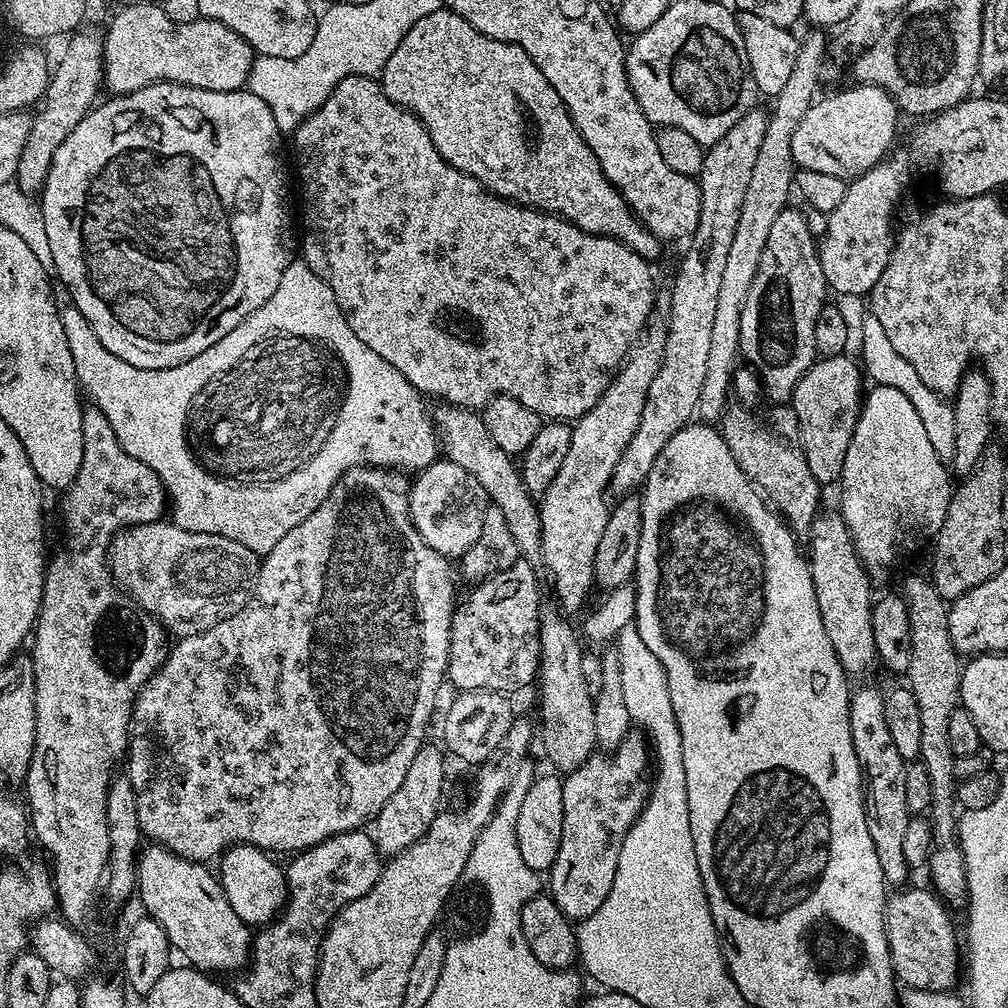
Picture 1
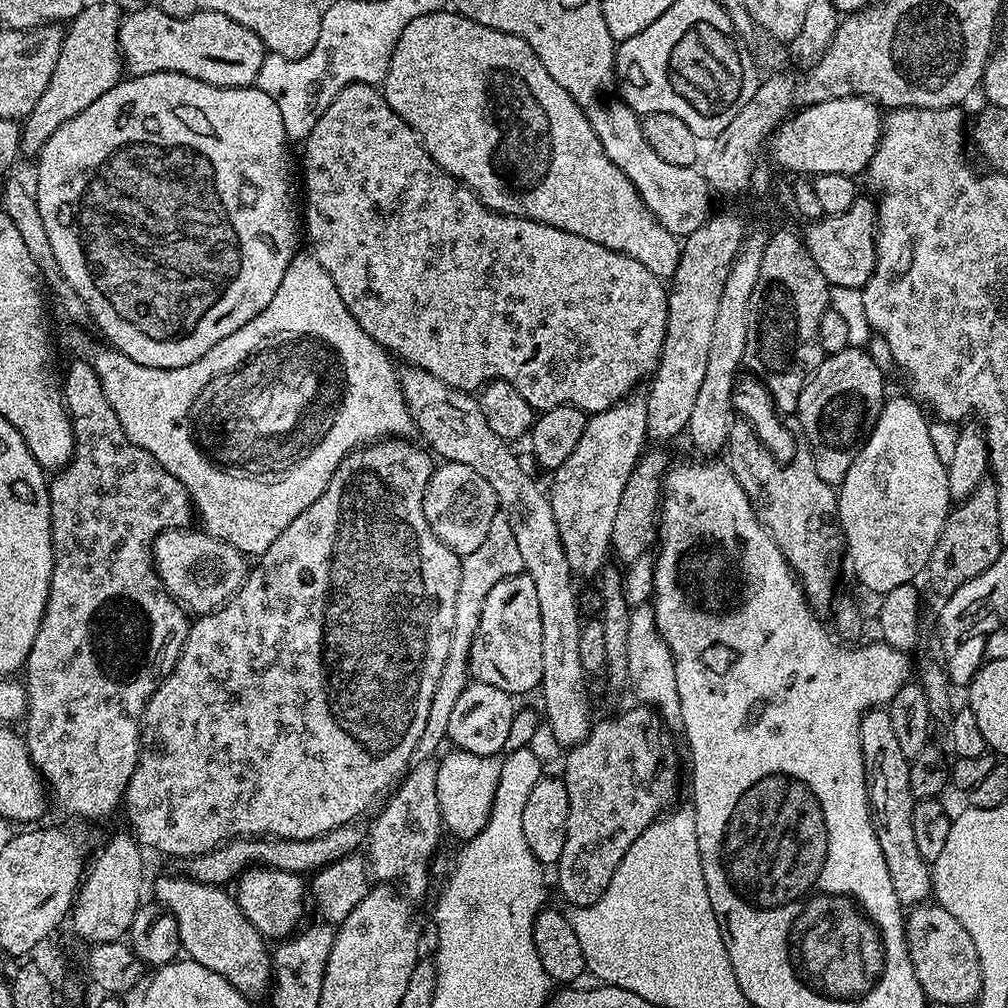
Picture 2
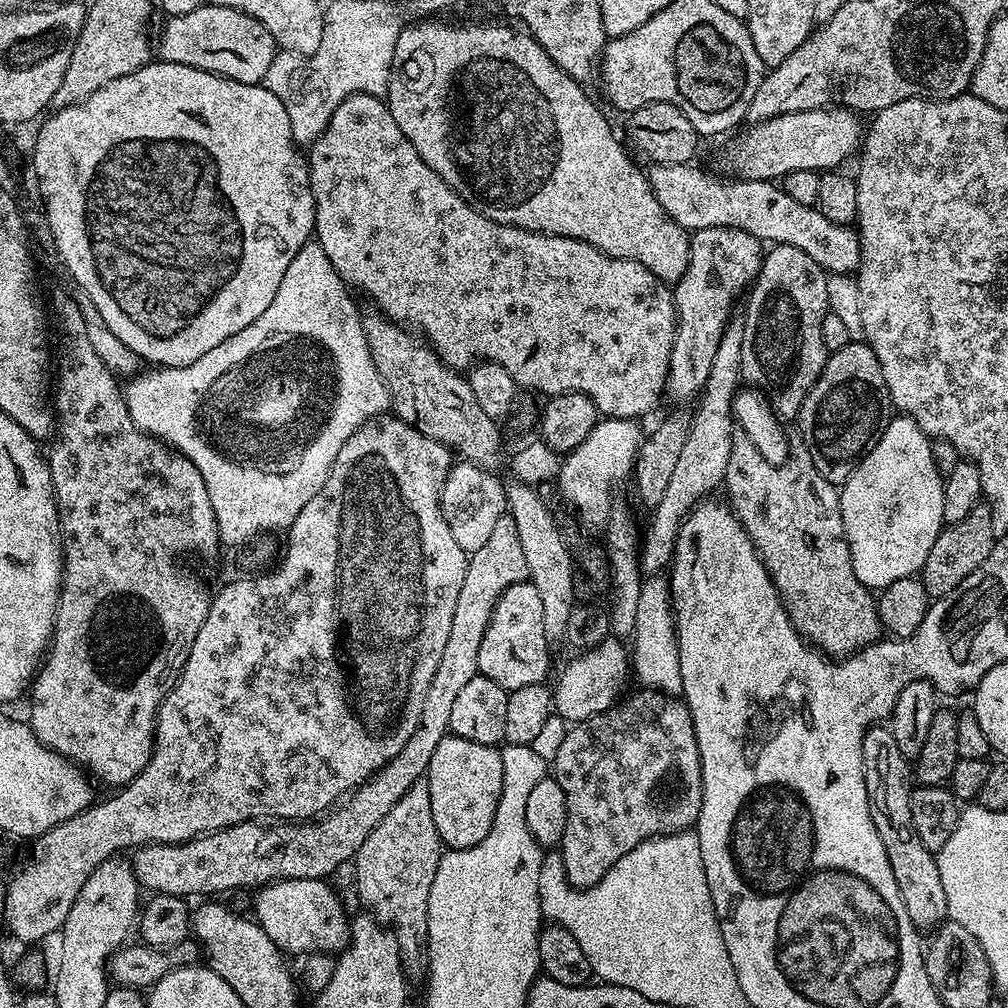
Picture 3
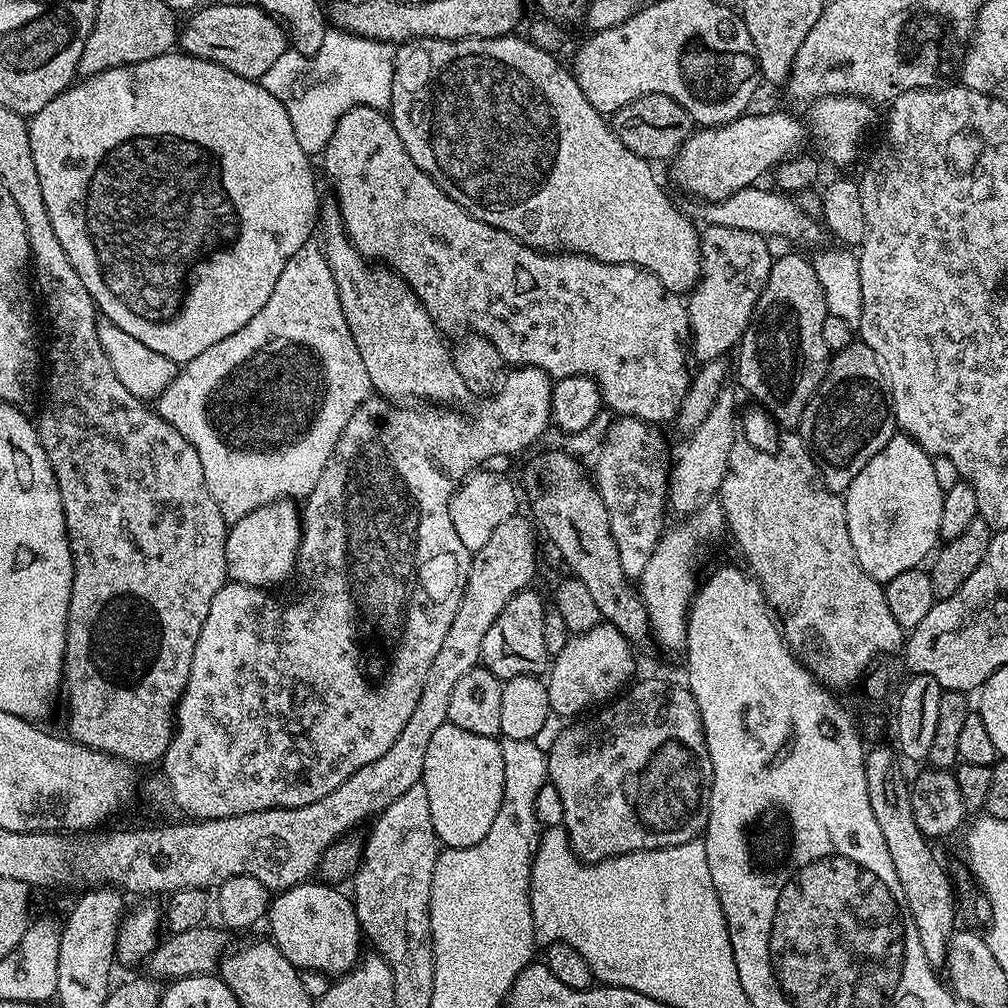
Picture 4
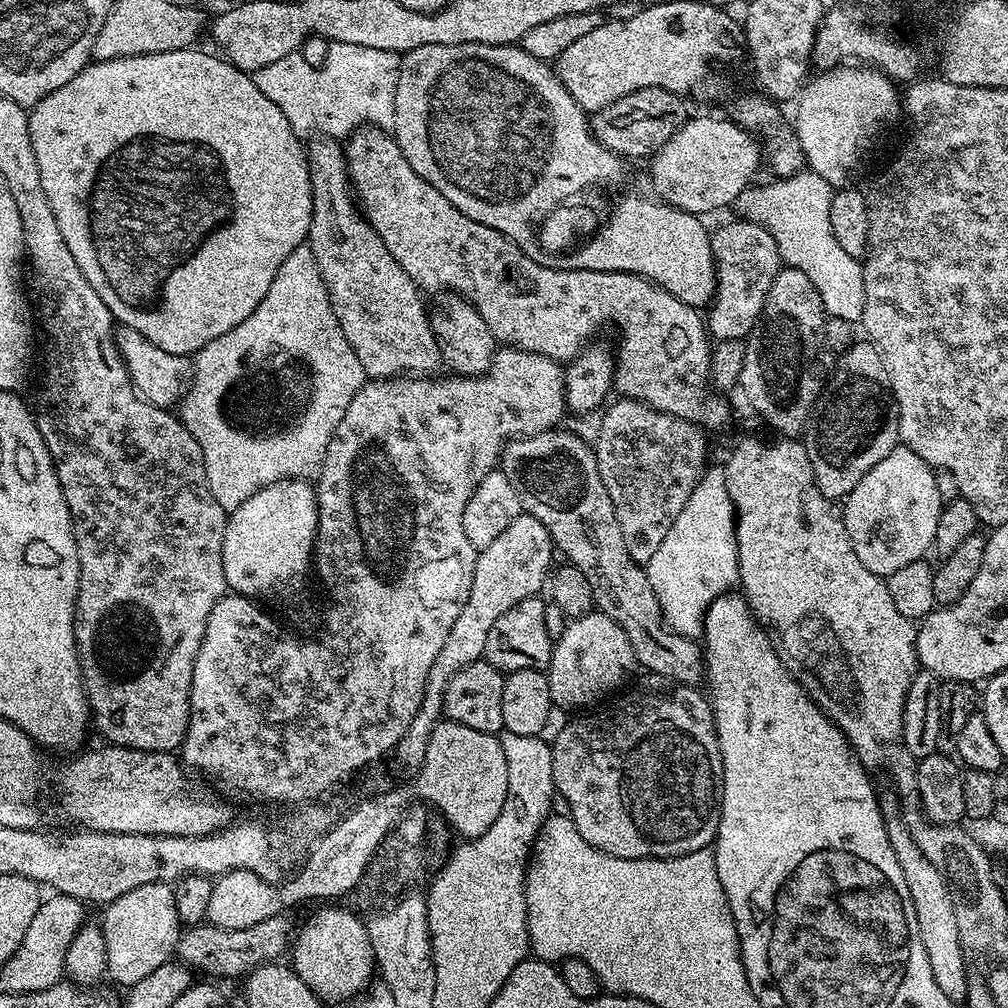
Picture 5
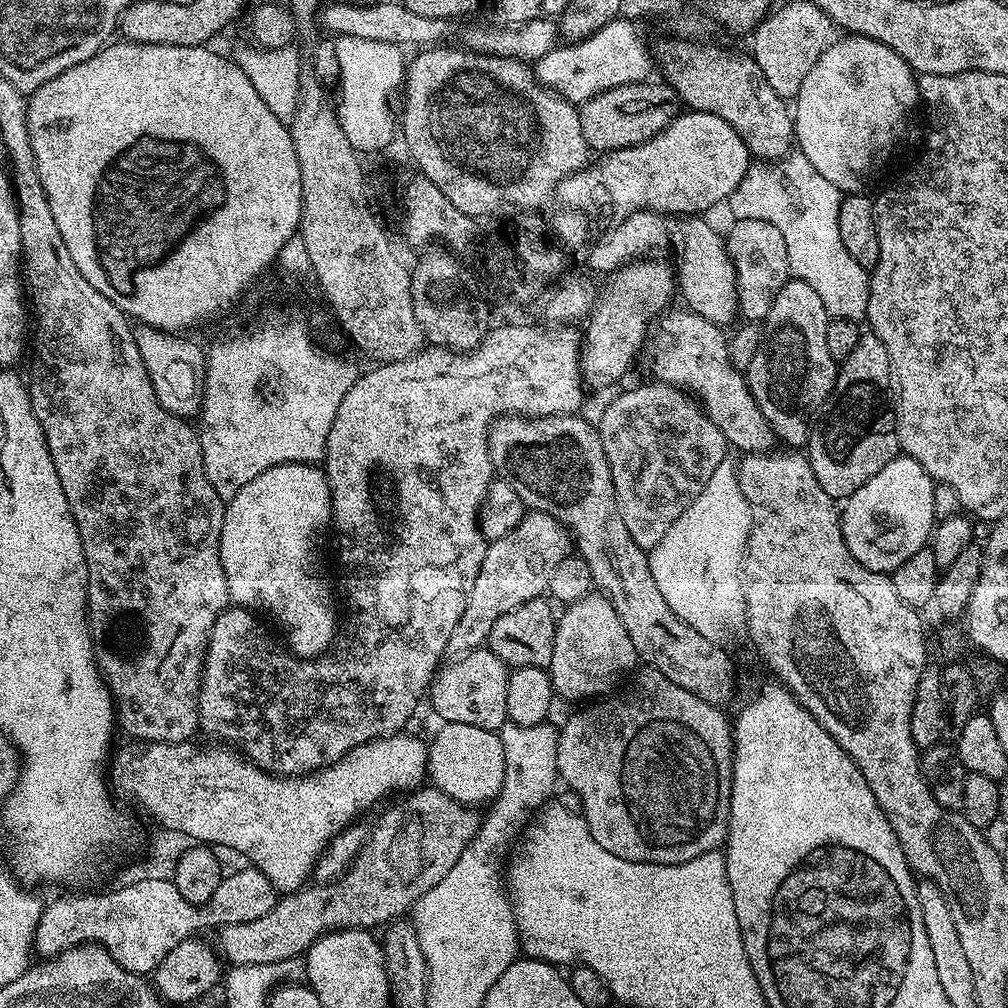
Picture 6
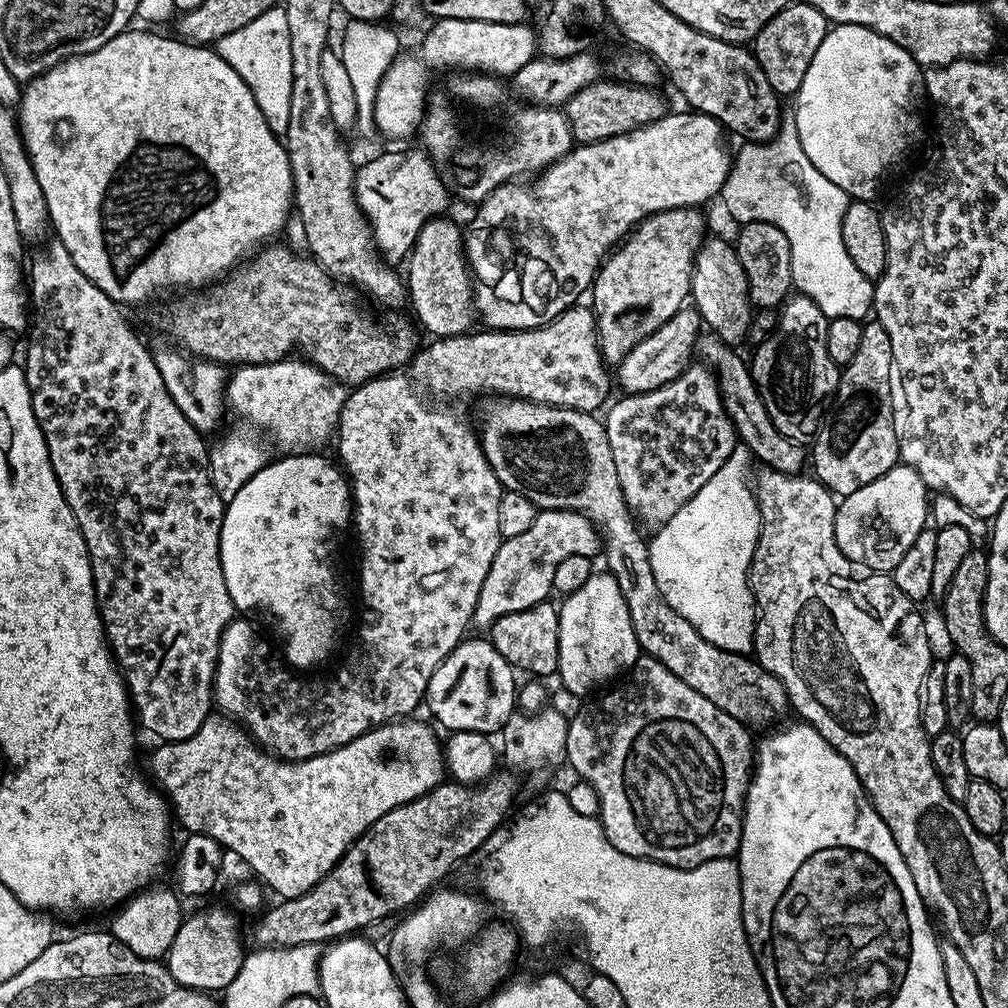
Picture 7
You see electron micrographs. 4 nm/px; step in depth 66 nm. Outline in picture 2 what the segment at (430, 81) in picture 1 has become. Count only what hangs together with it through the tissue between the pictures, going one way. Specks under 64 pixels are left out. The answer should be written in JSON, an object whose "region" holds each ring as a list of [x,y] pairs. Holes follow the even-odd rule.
{"region":[[[441,10],[422,14],[422,18],[414,18],[402,30],[402,38],[394,46],[394,54],[388,63],[388,73],[382,85],[382,91],[386,102],[414,130],[416,139],[423,144],[430,154],[430,158],[446,174],[450,174],[461,184],[474,193],[490,210],[500,212],[503,216],[524,216],[527,220],[533,220],[546,226],[554,226],[558,230],[566,230],[570,234],[578,234],[578,238],[590,238],[590,242],[598,242],[598,246],[606,246],[615,252],[626,254],[634,258],[634,262],[642,262],[646,270],[650,270],[654,275],[661,278],[670,278],[676,272],[676,267],[680,261],[681,241],[666,226],[662,226],[656,221],[655,216],[644,203],[630,178],[606,158],[602,150],[602,142],[598,142],[598,134],[594,134],[594,126],[586,118],[586,114],[578,106],[578,102],[542,66],[538,54],[530,50],[530,46],[520,36],[515,36],[513,32],[503,32],[494,30],[490,26],[482,26],[470,18],[461,16],[455,10]]]}

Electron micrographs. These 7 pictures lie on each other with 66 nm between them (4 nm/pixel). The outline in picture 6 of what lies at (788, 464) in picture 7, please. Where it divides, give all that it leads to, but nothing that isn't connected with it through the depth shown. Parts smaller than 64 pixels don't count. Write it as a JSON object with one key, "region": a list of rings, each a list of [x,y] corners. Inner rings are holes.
{"region":[[[687,310],[672,311],[665,311],[659,317],[658,328],[660,324],[661,332],[657,334],[656,341],[654,341],[655,336],[651,341],[651,344],[653,343],[652,372],[656,375],[653,377],[661,384],[669,384],[672,388],[687,390],[693,397],[698,398],[704,413],[711,418],[714,426],[718,426],[718,430],[722,430],[729,445],[735,451],[737,448],[737,453],[773,451],[778,444],[776,435],[772,427],[766,422],[762,410],[758,410],[758,402],[754,402],[752,392],[748,389],[745,373],[731,364],[725,329],[693,312]]]}

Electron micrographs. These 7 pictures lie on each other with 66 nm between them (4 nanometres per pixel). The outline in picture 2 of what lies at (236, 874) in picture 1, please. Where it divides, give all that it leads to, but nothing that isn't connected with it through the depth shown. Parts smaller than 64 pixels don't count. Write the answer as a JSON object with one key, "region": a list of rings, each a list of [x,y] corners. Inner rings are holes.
{"region":[[[253,866],[241,872],[234,884],[234,895],[242,914],[250,918],[250,922],[265,938],[287,938],[301,927],[300,915],[304,912],[303,900],[306,900],[306,880],[303,875],[277,868]]]}

